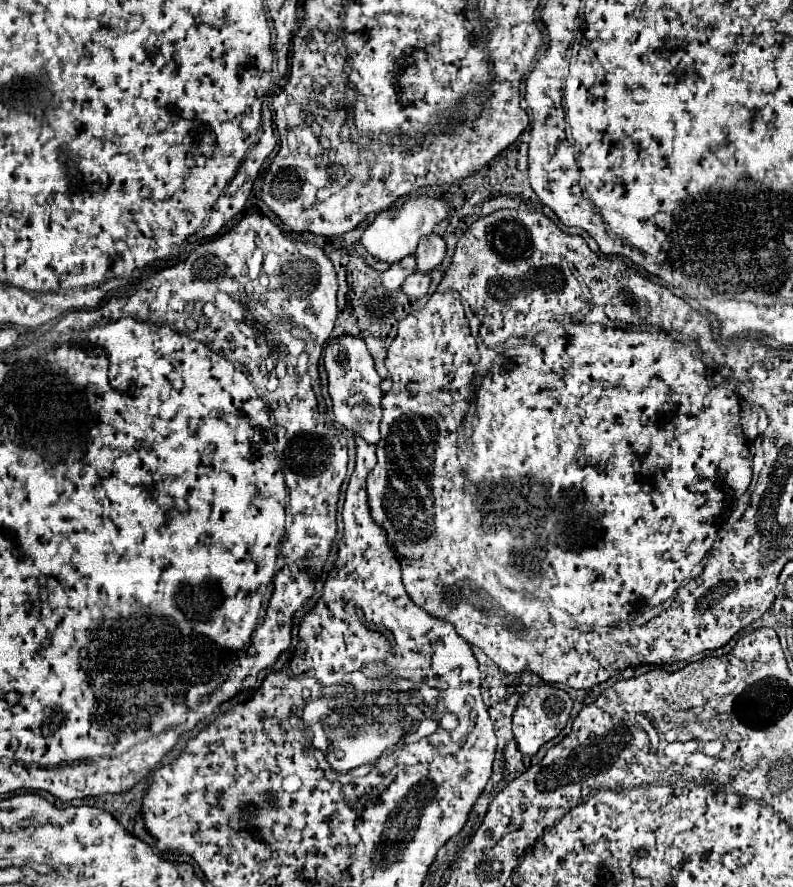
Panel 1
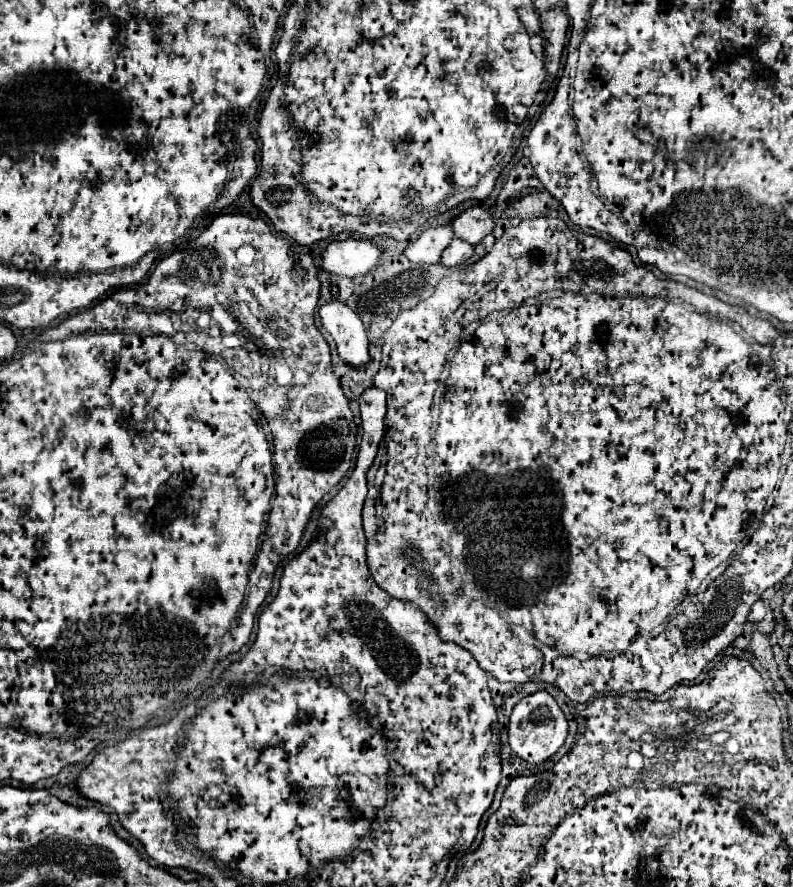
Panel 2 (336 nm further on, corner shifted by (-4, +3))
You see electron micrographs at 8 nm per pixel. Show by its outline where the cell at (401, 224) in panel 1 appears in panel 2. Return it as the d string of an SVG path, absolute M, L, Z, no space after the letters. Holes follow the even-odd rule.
M347 238L341 242L331 242L325 248L325 252L321 254L323 258L321 268L331 274L357 278L369 272L371 268L375 268L379 256L381 256L381 248L377 242Z

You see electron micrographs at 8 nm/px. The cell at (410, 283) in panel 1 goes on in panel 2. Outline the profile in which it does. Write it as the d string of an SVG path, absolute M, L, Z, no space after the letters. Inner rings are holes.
M453 240L453 244L449 244L443 254L441 254L441 264L451 268L451 266L461 266L463 262L467 262L473 256L473 246L465 244L463 240Z

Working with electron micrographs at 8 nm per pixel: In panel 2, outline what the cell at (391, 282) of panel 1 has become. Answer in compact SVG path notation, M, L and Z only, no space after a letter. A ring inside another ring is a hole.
M449 226L427 228L419 234L415 242L411 242L405 248L403 254L415 264L437 264L441 252L447 248L451 240L453 240L453 230Z

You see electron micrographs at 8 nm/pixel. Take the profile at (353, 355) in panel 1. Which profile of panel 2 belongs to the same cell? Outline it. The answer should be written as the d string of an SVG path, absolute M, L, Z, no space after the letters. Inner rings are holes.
M343 302L323 304L319 316L335 340L341 360L351 368L363 368L369 362L369 340L361 318Z

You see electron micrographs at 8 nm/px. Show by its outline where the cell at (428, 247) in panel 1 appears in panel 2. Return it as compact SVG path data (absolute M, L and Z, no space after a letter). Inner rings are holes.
M475 206L465 210L461 216L457 216L451 222L451 228L455 238L465 240L469 244L477 244L493 230L493 218L487 210L481 210Z

